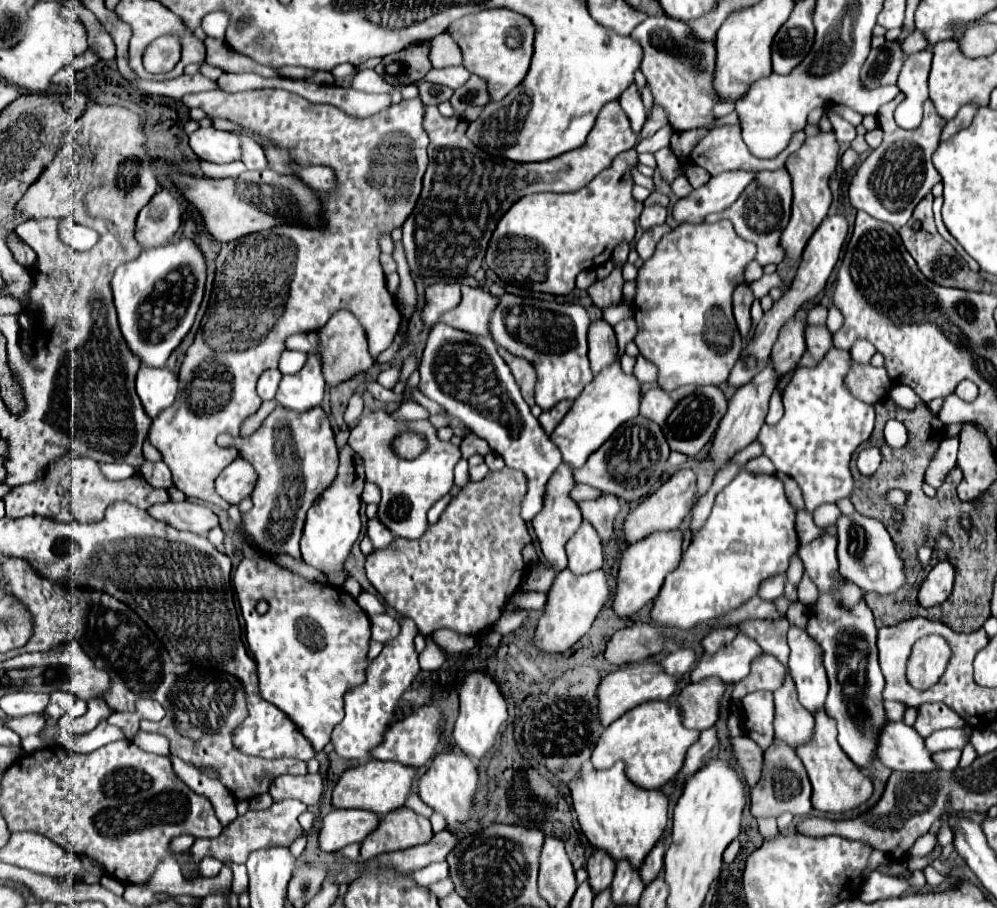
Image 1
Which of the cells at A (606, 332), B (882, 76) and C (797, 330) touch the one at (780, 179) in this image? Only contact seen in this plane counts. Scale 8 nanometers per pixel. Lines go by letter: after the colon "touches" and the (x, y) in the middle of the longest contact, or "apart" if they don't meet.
A: apart
B: apart
C: apart

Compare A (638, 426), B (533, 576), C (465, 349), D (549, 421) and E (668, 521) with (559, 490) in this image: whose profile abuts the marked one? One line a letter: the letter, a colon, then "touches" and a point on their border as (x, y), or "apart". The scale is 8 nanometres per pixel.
A: touches (573, 477)
B: touches (549, 565)
C: touches (546, 489)
D: apart
E: apart

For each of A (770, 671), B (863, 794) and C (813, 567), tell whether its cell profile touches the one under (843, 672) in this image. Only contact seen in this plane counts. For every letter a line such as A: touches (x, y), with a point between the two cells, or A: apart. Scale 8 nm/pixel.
A: apart
B: touches (838, 741)
C: touches (841, 601)

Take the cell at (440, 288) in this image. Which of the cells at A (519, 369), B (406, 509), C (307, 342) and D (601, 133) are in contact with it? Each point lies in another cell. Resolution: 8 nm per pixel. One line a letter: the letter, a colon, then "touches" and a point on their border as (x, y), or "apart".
A: apart
B: apart
C: apart
D: touches (451, 279)

